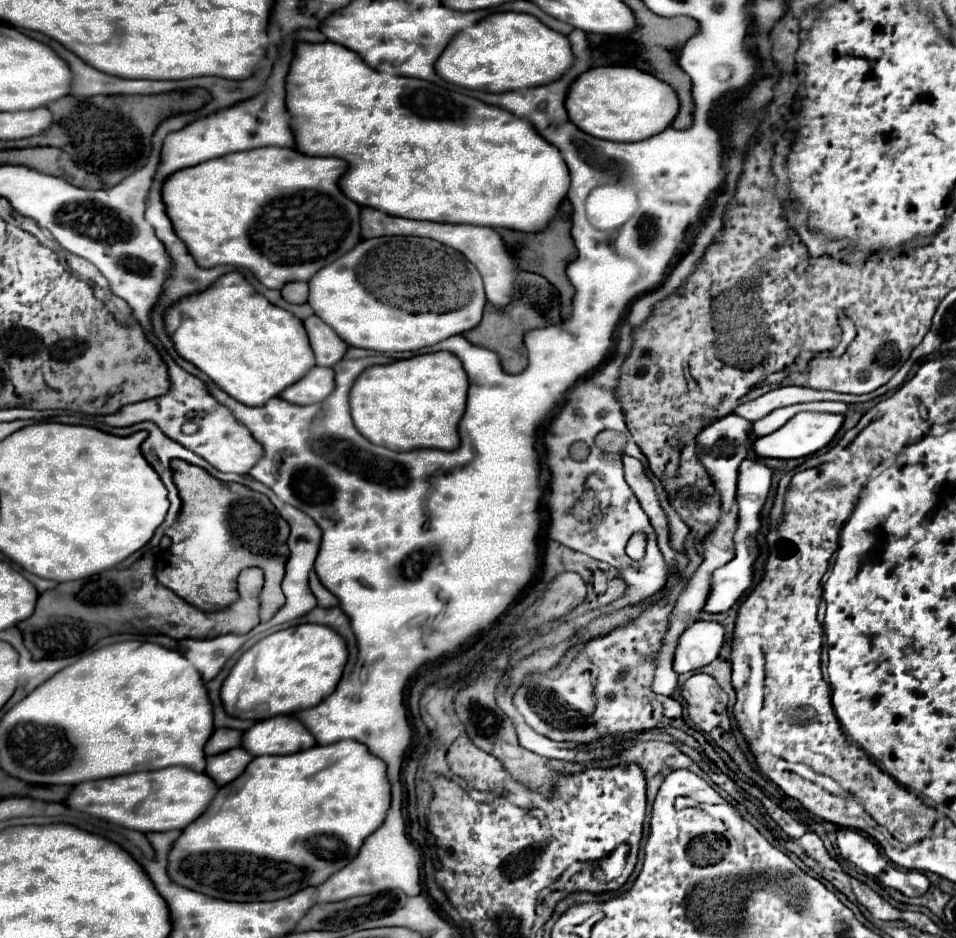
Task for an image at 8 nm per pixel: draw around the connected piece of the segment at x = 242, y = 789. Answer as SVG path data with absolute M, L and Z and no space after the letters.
M341 740L289 756L257 756L237 780L219 790L209 810L175 840L167 872L173 882L221 900L287 898L305 886L323 884L333 872L345 868L363 840L385 822L389 806L391 786L385 762L369 754L369 748L361 742Z

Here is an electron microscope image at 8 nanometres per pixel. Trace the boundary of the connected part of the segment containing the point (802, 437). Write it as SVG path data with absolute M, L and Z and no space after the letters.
M801 412L795 418L791 418L785 426L781 426L777 432L757 438L755 442L755 452L761 458L803 458L809 454L815 454L817 450L825 448L839 428L843 426L845 416L843 414L829 414L829 412Z

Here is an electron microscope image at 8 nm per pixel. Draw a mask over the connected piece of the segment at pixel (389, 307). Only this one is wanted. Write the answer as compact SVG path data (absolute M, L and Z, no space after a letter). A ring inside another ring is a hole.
M383 236L359 242L349 254L343 254L319 270L309 280L309 306L323 322L329 322L349 346L377 352L415 352L475 328L483 316L485 290L477 268L457 250L431 238Z

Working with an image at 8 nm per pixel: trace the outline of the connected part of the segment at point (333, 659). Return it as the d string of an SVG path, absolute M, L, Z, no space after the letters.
M301 624L269 634L239 658L223 682L225 712L241 720L265 720L317 706L335 692L347 660L345 638L329 626Z

